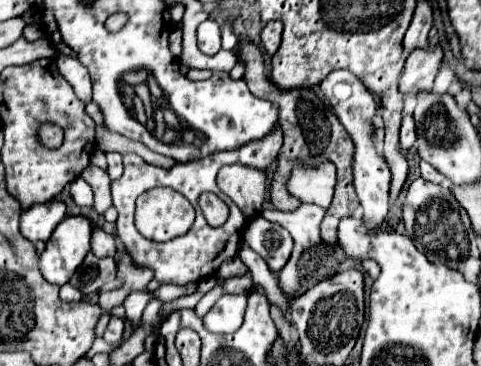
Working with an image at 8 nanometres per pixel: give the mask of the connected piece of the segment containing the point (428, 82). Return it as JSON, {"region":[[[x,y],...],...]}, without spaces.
{"region":[[[429,44],[427,48],[415,48],[405,62],[405,72],[399,82],[401,92],[423,92],[433,88],[433,80],[443,62],[443,46]]]}

